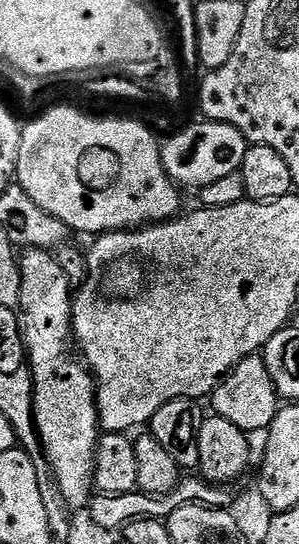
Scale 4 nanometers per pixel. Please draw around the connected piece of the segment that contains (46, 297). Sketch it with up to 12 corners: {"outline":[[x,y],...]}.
{"outline":[[55,254],[19,256],[32,412],[69,509],[94,494],[96,380]]}

